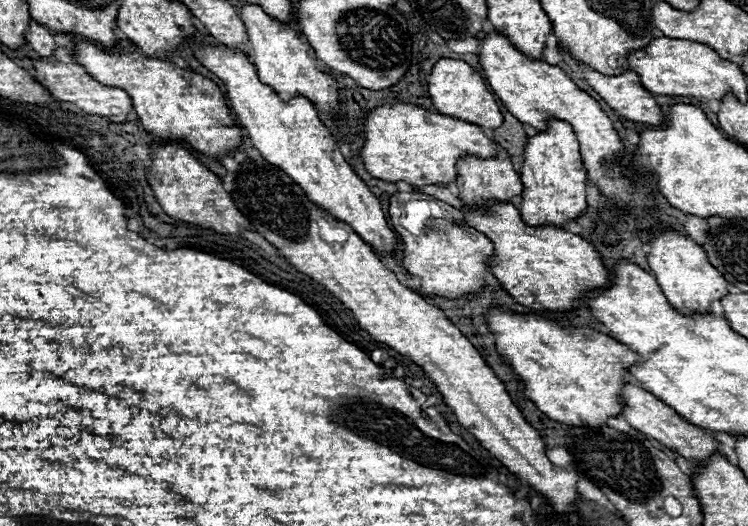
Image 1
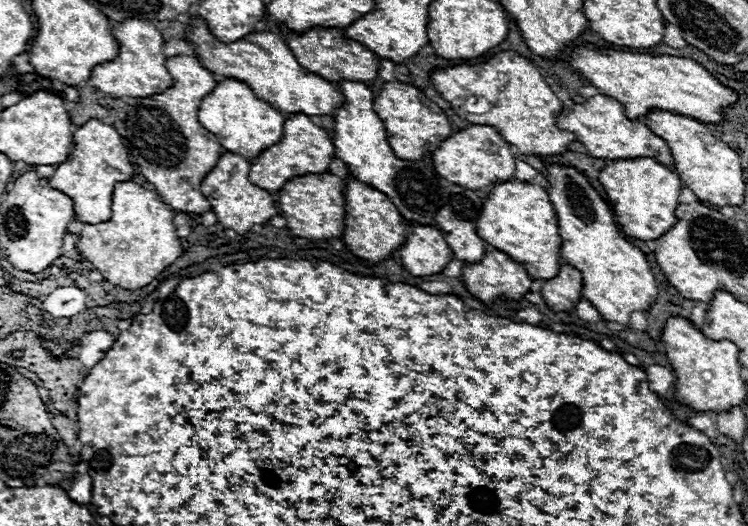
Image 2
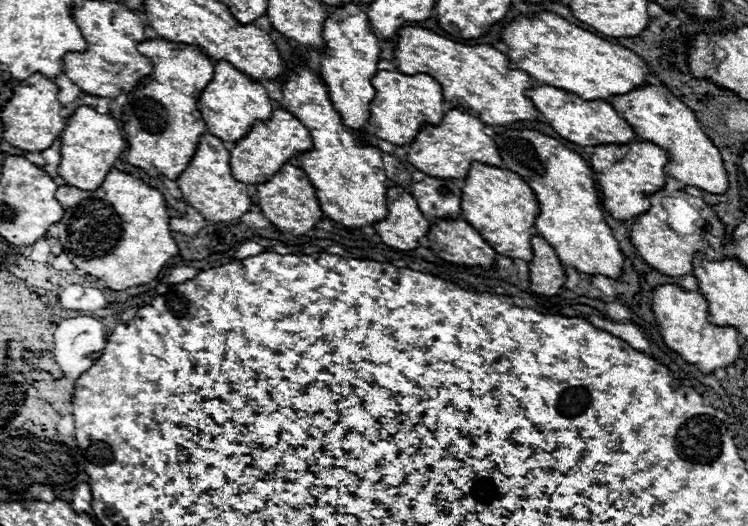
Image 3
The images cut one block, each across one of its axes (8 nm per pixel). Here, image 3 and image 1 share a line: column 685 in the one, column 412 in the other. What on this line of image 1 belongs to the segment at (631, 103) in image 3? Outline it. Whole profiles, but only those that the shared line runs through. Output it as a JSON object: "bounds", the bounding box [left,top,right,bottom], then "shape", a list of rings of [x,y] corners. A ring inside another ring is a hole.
{"bounds":[360,102,498,186],"shape":[[[406,102],[384,104],[370,110],[364,118],[364,136],[366,140],[360,152],[364,168],[374,178],[386,182],[404,180],[414,186],[446,186],[456,180],[456,162],[462,154],[478,154],[482,158],[498,154],[492,138],[488,138],[480,126]]]}

